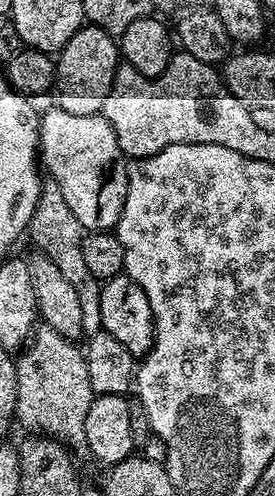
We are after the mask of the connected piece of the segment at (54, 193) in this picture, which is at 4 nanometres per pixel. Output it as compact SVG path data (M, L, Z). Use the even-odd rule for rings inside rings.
M47 177L42 180L41 198L37 204L37 210L33 213L33 218L29 220L27 230L28 236L33 236L33 241L40 252L47 255L47 259L51 259L51 263L55 263L55 267L59 267L60 273L71 282L71 287L75 287L75 292L79 294L79 307L83 311L83 334L92 335L102 332L101 316L99 315L99 299L101 298L102 282L95 279L95 275L91 275L89 268L83 263L83 247L81 239L83 230L79 219L75 219L71 207L67 207L67 199L63 199L62 188L59 187L57 181L52 177Z

